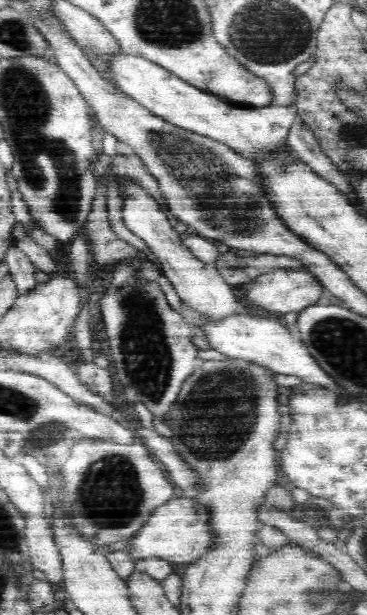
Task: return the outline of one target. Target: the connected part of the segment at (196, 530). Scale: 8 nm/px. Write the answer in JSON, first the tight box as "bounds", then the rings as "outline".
{"bounds":[123,494,216,563],"outline":[[[188,494],[188,498],[170,500],[168,504],[162,504],[152,513],[146,526],[129,539],[129,545],[123,550],[128,558],[133,561],[144,558],[159,558],[170,563],[193,563],[205,556],[216,546],[216,531],[214,521],[208,505],[198,503],[194,497]]]}

